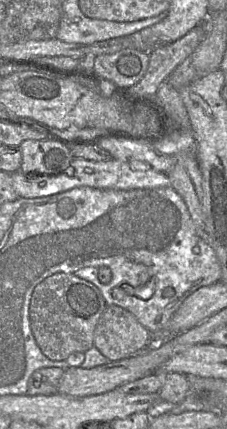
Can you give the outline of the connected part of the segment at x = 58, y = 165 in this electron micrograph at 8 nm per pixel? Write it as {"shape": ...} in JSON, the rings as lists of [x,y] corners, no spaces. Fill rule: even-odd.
{"shape":[[[26,140],[19,148],[22,154],[19,171],[25,176],[60,174],[73,159],[70,147],[55,140]]]}

